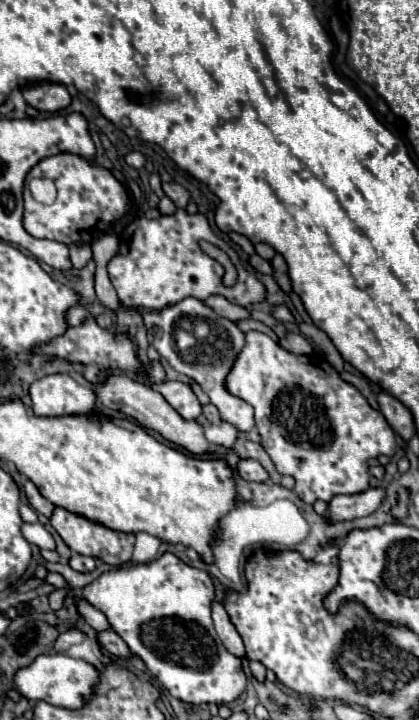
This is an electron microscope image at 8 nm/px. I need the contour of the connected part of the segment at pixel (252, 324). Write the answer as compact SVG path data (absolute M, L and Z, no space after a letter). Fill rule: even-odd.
M246 318L246 320L240 320L240 322L236 322L236 326L238 326L242 332L248 332L248 330L258 330L258 332L264 332L264 334L268 334L268 336L270 336L270 338L272 338L274 341L279 341L279 338L275 332L271 328L268 328L268 326L264 326L262 322L258 322L258 320Z

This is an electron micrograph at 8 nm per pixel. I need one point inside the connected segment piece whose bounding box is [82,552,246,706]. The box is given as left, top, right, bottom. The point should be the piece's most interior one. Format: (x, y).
(161, 609)

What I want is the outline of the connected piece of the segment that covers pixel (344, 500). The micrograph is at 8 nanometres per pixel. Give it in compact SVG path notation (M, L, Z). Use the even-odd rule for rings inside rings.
M370 488L362 494L352 496L334 496L328 502L328 522L342 522L354 520L360 516L372 514L384 500L384 488Z

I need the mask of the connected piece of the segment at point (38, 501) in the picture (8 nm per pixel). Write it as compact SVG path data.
M26 482L26 484L24 484L24 492L26 492L26 498L28 498L30 506L32 506L38 514L52 516L54 504L52 504L52 502L48 502L48 500L38 492L38 488L36 488L32 482Z

